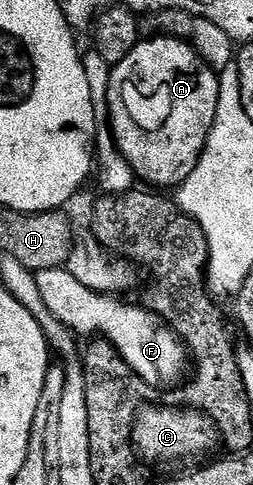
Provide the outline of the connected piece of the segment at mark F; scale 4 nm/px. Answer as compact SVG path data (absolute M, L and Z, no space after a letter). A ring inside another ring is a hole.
M65 267L43 269L35 273L39 293L47 309L63 321L74 336L104 337L121 355L121 360L134 376L137 375L149 387L173 387L181 379L187 367L187 351L170 327L162 324L161 318L144 305L128 307L121 297L104 295L71 277Z

